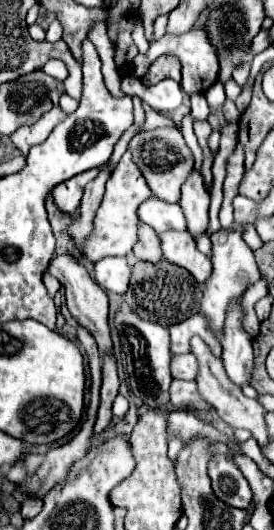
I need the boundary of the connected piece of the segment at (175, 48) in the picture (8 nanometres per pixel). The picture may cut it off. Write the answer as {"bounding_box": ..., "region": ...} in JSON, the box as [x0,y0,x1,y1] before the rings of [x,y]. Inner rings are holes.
{"bounding_box":[132,29,218,95],"region":[[[192,29],[192,31],[188,31],[188,33],[184,33],[184,35],[178,35],[178,37],[174,37],[174,35],[164,35],[160,41],[154,41],[154,43],[150,43],[150,49],[148,49],[148,53],[144,53],[144,55],[138,55],[136,59],[134,59],[134,63],[132,63],[132,75],[136,75],[136,77],[142,77],[146,71],[148,71],[148,65],[152,63],[152,55],[176,55],[178,59],[180,59],[180,63],[182,63],[182,81],[180,81],[180,85],[182,85],[182,89],[188,93],[188,95],[196,95],[196,93],[202,93],[202,91],[206,91],[210,85],[214,85],[216,81],[218,81],[218,57],[216,57],[216,51],[214,51],[214,47],[208,43],[208,37],[206,37],[206,33],[202,31],[202,29]]]}

